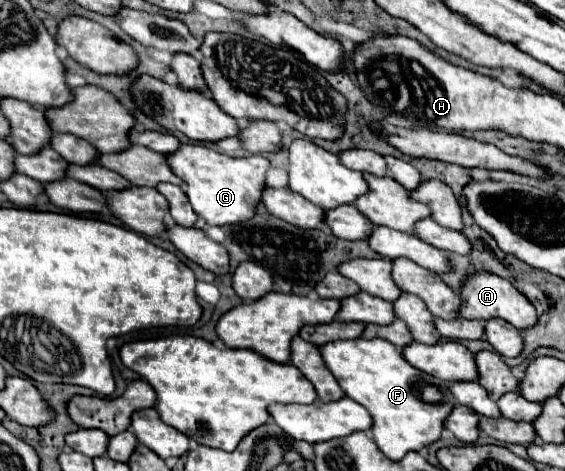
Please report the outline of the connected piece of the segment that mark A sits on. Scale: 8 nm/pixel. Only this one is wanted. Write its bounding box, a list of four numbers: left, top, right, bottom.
[460,271,538,331]

